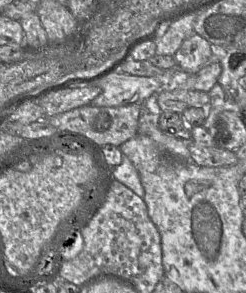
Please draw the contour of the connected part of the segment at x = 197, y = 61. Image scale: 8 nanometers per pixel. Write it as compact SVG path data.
M197 33L186 38L174 54L176 64L187 74L197 73L212 58L211 44Z

